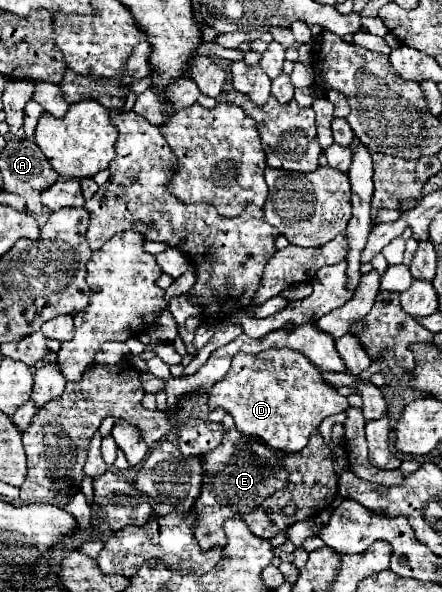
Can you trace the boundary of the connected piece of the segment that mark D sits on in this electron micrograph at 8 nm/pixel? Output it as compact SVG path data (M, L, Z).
M269 348L261 354L233 356L231 370L209 392L209 410L227 410L245 436L259 436L273 450L299 452L319 424L333 414L345 412L349 402L327 386L321 372L303 354L289 348Z

